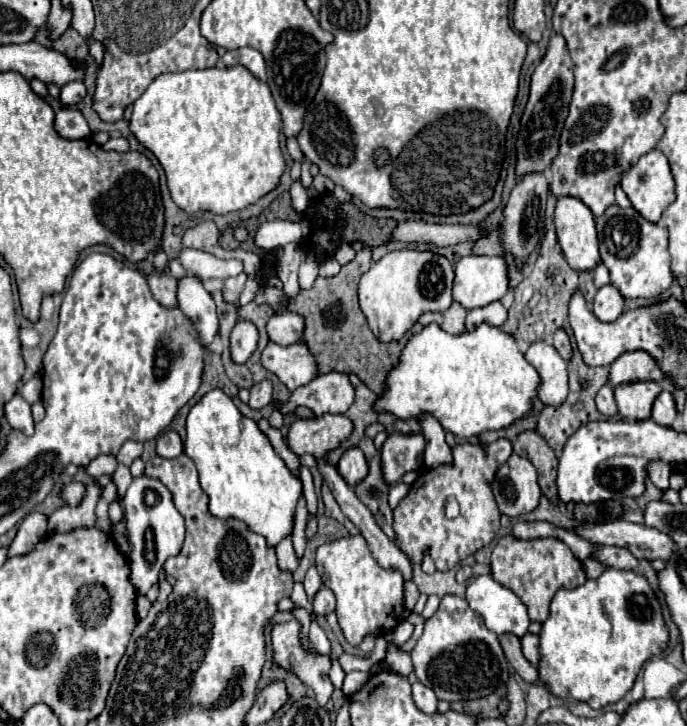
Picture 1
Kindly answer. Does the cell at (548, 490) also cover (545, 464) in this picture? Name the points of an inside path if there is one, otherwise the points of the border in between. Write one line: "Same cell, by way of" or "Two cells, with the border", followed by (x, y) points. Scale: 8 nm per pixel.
Same cell, by way of (548, 478)

